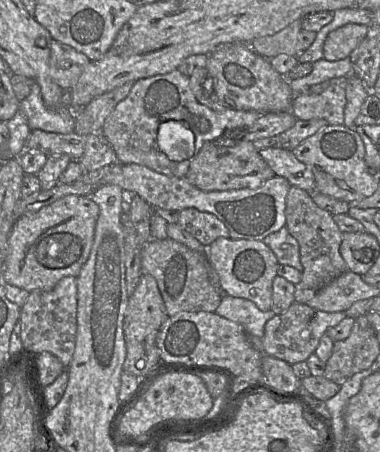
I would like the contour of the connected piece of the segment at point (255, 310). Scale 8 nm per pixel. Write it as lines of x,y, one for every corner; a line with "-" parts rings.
223,294
215,311
221,317
238,323
247,335
263,338
265,325
275,316
271,310
263,312
250,300

